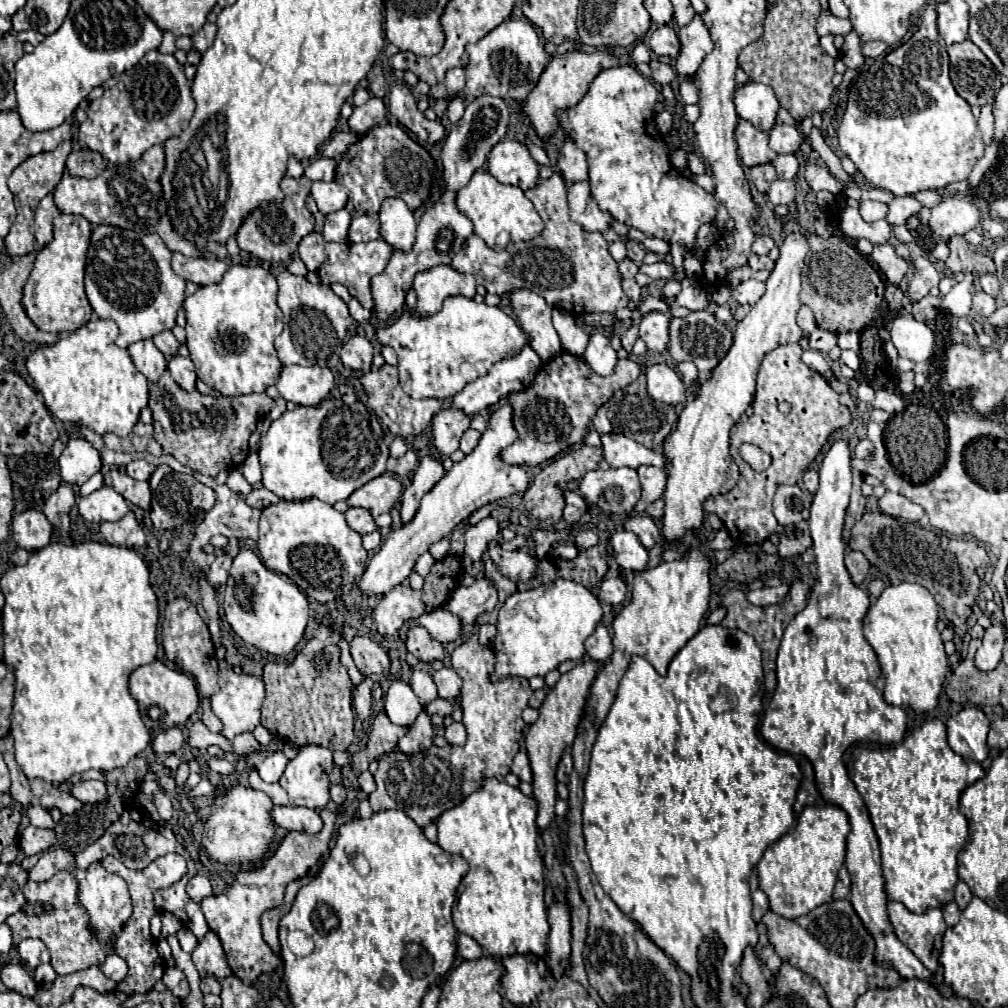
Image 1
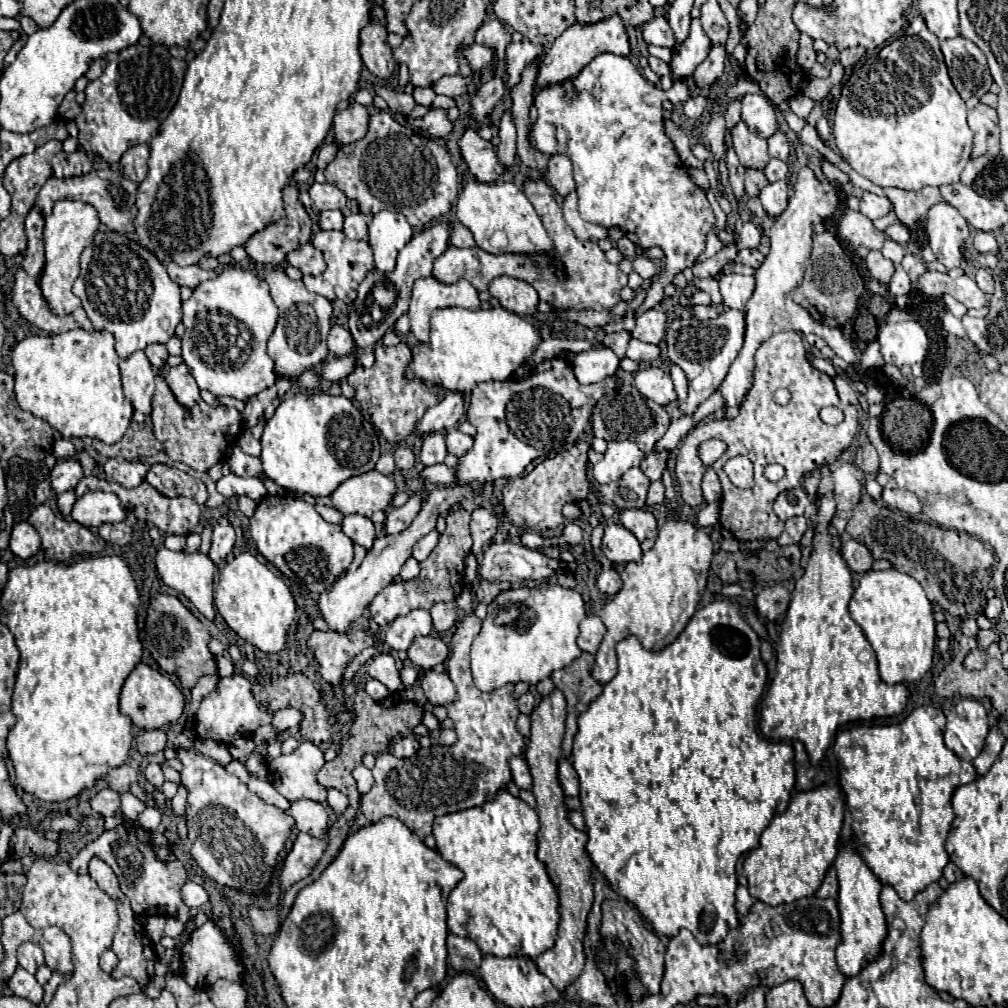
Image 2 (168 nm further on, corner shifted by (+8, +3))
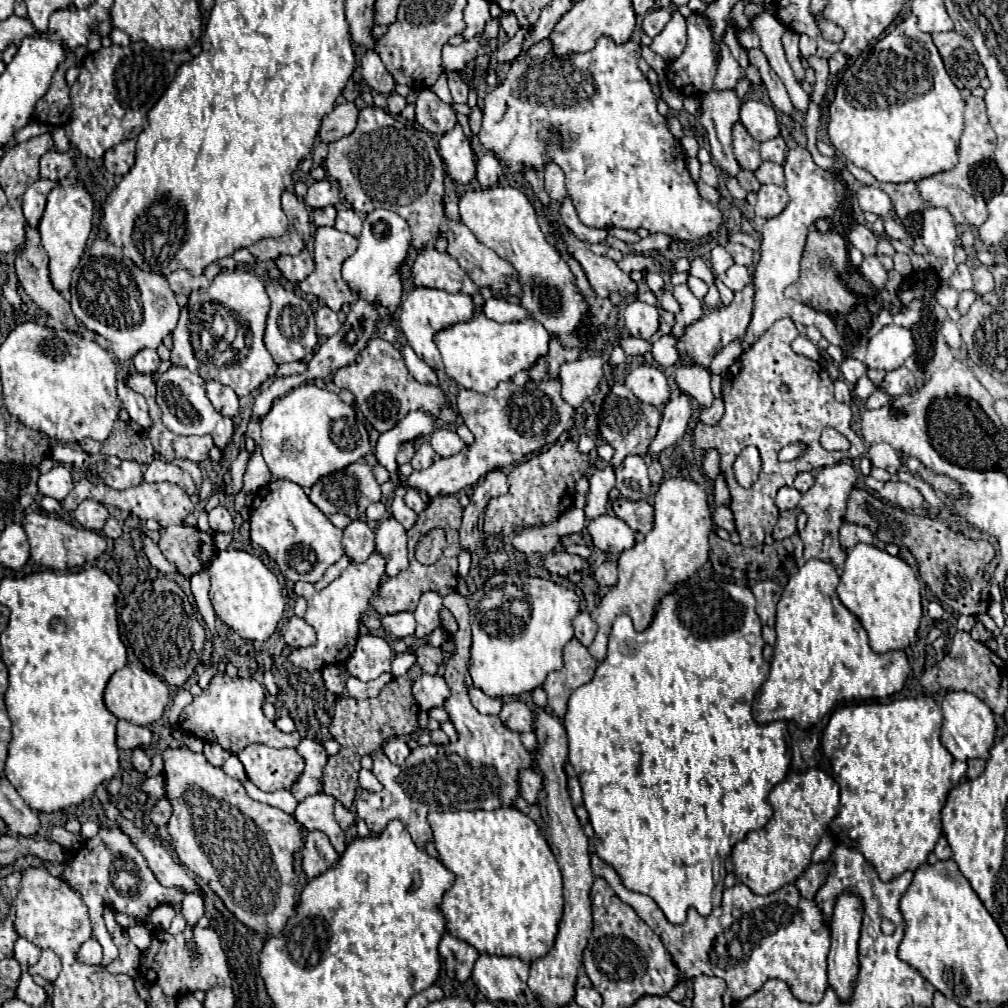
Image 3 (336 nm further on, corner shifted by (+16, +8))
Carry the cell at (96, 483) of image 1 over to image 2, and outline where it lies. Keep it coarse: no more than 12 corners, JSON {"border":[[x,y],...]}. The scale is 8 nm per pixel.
{"border":[[74,490],[58,494],[56,508],[62,516],[68,516],[76,494]]}

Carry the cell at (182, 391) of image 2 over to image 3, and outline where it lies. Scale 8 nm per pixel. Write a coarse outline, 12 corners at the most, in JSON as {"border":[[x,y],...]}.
{"border":[[184,367],[156,379],[164,425],[212,435],[224,451],[232,419],[214,411],[206,381]]}

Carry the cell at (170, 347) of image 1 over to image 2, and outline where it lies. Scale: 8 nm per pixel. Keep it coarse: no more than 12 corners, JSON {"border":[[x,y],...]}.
{"border":[[150,344],[144,350],[154,368],[168,360],[164,344]]}

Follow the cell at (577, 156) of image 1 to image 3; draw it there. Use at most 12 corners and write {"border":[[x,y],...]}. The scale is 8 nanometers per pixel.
{"border":[[546,163],[546,191],[552,201],[566,197],[564,171]]}

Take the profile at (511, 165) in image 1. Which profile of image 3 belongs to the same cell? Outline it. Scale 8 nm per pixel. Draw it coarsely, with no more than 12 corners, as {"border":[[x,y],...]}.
{"border":[[460,123],[440,139],[454,181],[476,177],[476,157]]}

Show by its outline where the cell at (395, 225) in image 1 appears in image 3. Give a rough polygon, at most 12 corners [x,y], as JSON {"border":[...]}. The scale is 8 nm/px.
{"border":[[376,209],[364,219],[342,277],[378,305],[400,305],[396,269],[408,257],[408,223]]}

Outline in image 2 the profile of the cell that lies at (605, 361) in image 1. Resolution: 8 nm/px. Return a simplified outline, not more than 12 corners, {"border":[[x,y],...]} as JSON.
{"border":[[610,348],[580,352],[572,362],[580,384],[614,376],[620,360]]}

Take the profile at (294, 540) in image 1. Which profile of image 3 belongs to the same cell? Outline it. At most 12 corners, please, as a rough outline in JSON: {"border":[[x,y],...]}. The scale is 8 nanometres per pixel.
{"border":[[300,485],[254,493],[250,541],[290,581],[316,583],[342,531]]}

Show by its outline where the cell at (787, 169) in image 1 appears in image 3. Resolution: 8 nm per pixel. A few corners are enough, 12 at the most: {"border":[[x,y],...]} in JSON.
{"border":[[764,161],[756,169],[760,183],[784,185],[782,165]]}

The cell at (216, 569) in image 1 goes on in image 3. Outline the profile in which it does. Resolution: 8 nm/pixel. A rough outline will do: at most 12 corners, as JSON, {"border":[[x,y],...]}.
{"border":[[218,505],[208,513],[214,533],[230,533],[234,529],[226,507]]}

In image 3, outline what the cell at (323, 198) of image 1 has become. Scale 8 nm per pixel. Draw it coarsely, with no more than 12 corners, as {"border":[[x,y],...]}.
{"border":[[332,179],[308,187],[304,201],[312,209],[336,205],[338,185]]}

